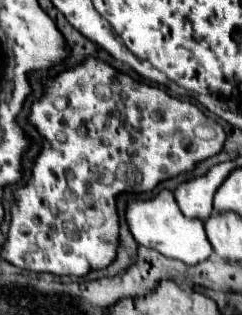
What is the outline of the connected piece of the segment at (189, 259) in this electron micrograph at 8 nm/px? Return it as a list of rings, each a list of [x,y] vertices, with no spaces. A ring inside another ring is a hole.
[[[162,190],[152,200],[132,200],[126,210],[126,220],[140,246],[158,250],[160,254],[164,254],[168,258],[176,258],[176,260],[182,260],[184,264],[194,266],[198,262],[208,260],[212,254],[210,242],[206,240],[206,234],[204,234],[204,222],[186,220],[186,216],[182,216],[180,208],[176,206],[174,194],[168,190]]]

